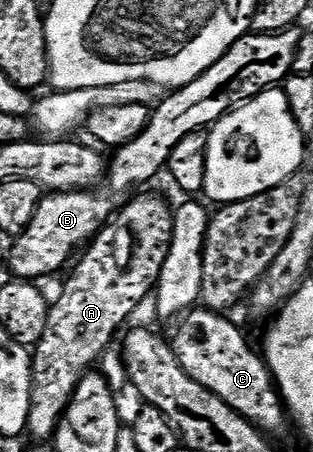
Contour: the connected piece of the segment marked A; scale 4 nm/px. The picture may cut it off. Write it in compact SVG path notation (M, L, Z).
M149 197L137 199L123 211L121 209L113 223L104 226L78 258L79 265L64 285L61 297L52 302L45 333L33 349L28 432L55 432L75 394L77 383L94 366L92 364L99 355L97 339L107 339L115 334L143 299L152 294L171 246L173 221L174 212L163 200Z

